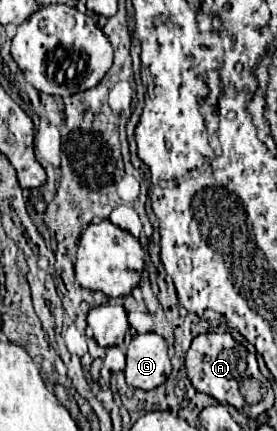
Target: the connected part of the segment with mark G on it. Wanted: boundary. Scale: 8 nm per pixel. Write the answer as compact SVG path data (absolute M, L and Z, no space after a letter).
M158 333L132 337L126 351L126 383L138 389L156 389L172 371L168 345Z

